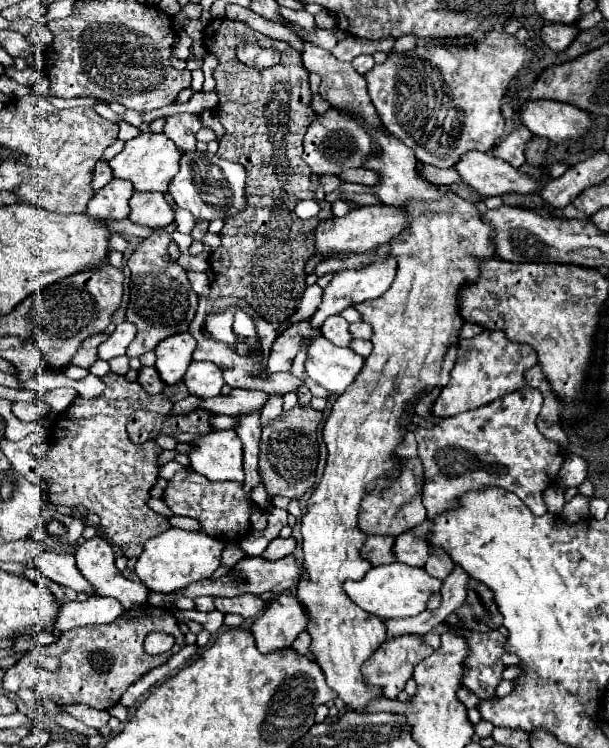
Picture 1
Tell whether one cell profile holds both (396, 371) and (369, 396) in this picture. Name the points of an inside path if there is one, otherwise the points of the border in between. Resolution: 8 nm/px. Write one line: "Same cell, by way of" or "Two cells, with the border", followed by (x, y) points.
Same cell, by way of (387, 385)

